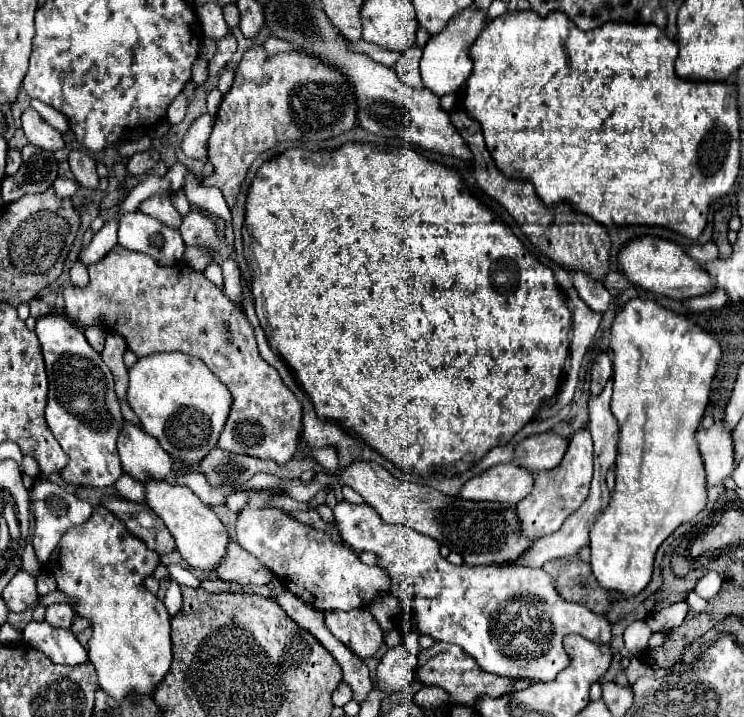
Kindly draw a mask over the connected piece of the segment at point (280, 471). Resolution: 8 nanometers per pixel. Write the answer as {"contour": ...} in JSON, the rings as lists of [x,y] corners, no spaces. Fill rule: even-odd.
{"contour":[[[220,448],[210,450],[210,454],[200,462],[200,470],[208,478],[210,484],[242,484],[250,480],[258,472],[274,474],[278,478],[298,478],[304,470],[324,472],[324,468],[310,458],[304,460],[290,460],[286,464],[276,464],[272,460],[258,460],[234,452],[226,452]]]}

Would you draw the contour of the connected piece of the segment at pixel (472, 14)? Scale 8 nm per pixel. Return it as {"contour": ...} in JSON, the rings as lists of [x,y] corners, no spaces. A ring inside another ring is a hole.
{"contour":[[[470,8],[470,10],[464,10],[458,18],[454,18],[454,22],[450,22],[450,26],[446,26],[446,30],[442,34],[432,36],[428,40],[428,44],[424,46],[422,62],[420,62],[422,80],[424,80],[424,86],[428,90],[432,90],[438,96],[446,96],[446,94],[458,92],[458,88],[466,82],[466,78],[472,72],[470,46],[476,42],[476,38],[480,36],[484,26],[486,26],[486,22],[484,22],[482,10]]]}

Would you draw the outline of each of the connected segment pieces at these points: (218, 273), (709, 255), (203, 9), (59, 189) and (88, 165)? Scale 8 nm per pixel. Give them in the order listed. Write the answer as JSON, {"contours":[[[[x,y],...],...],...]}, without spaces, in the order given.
{"contours":[[[[218,262],[208,264],[208,268],[204,270],[204,274],[206,274],[206,280],[210,280],[210,282],[214,282],[214,286],[222,288],[222,266]]],[[[708,242],[708,244],[696,244],[688,250],[688,254],[698,260],[698,262],[710,262],[710,260],[716,260],[718,258],[718,248],[714,242]]],[[[218,4],[200,6],[198,12],[196,12],[196,16],[198,17],[198,23],[201,26],[204,37],[212,38],[212,40],[220,40],[222,36],[230,34],[230,28],[224,22],[222,8]]],[[[56,178],[54,180],[54,190],[60,198],[70,198],[78,192],[80,184],[76,180],[68,180],[68,178]]],[[[72,150],[70,156],[68,156],[68,164],[70,164],[70,170],[72,170],[74,178],[82,186],[98,188],[98,174],[96,174],[96,160],[94,158],[90,158],[82,150]]]]}

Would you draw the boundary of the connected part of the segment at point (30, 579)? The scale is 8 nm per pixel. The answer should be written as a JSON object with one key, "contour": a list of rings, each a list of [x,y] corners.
{"contour":[[[20,568],[14,578],[10,580],[10,584],[6,586],[2,598],[6,600],[6,606],[12,610],[12,612],[22,612],[26,608],[32,608],[40,594],[36,590],[36,576],[28,574],[24,568]]]}

